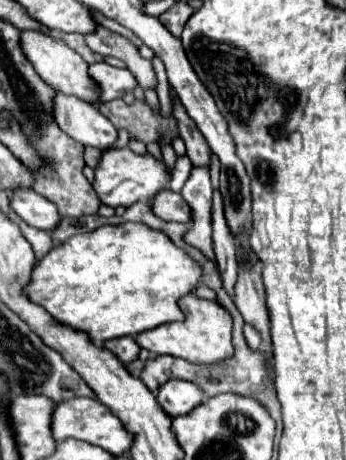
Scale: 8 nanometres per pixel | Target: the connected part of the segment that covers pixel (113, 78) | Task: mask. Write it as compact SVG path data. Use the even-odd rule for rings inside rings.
M97 62L89 66L91 78L101 86L101 100L109 102L115 98L123 98L125 94L133 92L139 84L135 76L127 68L115 68L107 62Z

